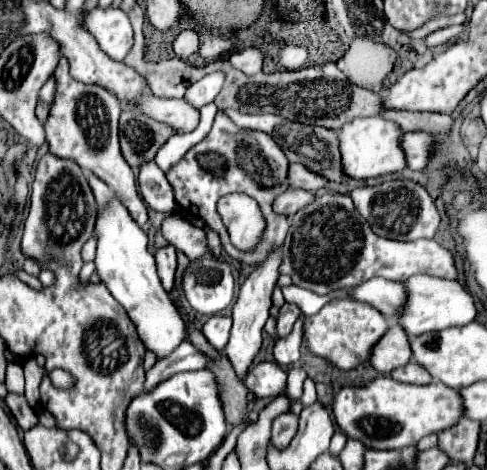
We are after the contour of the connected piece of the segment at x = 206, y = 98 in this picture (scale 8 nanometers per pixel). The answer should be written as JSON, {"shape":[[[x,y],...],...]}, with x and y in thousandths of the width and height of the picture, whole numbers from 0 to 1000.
{"shape":[[[435,151],[427,160],[419,160],[415,168],[407,168],[402,177],[394,177],[382,194],[382,215],[411,232],[423,219],[435,219],[444,211],[444,202],[452,198],[456,181],[460,181],[460,155],[456,151]]]}

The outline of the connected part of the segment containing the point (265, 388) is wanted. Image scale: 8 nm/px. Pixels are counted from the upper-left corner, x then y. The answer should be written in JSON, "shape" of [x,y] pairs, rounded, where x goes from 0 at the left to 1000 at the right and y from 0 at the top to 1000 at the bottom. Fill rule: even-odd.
{"shape":[[[526,772],[501,802],[501,819],[530,849],[587,840],[587,789],[567,772]]]}

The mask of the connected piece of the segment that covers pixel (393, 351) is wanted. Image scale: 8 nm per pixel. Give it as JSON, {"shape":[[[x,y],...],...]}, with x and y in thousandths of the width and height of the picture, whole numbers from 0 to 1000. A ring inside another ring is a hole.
{"shape":[[[805,691],[760,747],[760,777],[780,794],[801,794],[805,785],[834,777],[842,760],[838,713],[821,700],[821,691]]]}

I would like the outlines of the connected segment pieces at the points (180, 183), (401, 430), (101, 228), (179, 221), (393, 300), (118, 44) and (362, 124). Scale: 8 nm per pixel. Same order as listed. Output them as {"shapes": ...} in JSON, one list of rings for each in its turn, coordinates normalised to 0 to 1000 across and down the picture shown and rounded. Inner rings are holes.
{"shapes":[[[[448,236],[444,253],[439,253],[439,266],[435,266],[435,279],[423,287],[423,296],[415,296],[407,309],[398,309],[366,351],[357,351],[341,377],[345,385],[353,389],[357,398],[357,415],[361,415],[361,428],[370,436],[370,445],[386,449],[390,457],[402,457],[411,466],[423,470],[423,479],[444,491],[456,509],[456,526],[460,534],[485,551],[485,555],[497,555],[505,564],[522,564],[538,560],[559,530],[575,526],[587,496],[591,496],[591,462],[579,462],[571,453],[563,453],[559,445],[559,432],[563,432],[563,419],[579,415],[595,394],[587,394],[587,360],[591,360],[591,338],[587,330],[571,317],[571,309],[554,309],[554,330],[546,330],[534,309],[530,309],[530,296],[526,296],[526,279],[509,279],[509,274],[493,274],[489,266],[480,266],[472,257],[472,249],[460,240],[460,236]],[[423,326],[444,326],[452,330],[460,343],[464,343],[464,360],[460,368],[437,368],[411,355],[407,347],[407,330],[423,330]],[[468,411],[505,411],[513,419],[522,419],[550,470],[550,487],[546,487],[546,504],[534,513],[534,517],[517,530],[517,534],[489,534],[480,530],[480,521],[472,517],[472,509],[464,509],[464,483],[456,483],[456,466],[448,462],[444,453],[444,428],[456,419],[456,415],[468,415]]],[[[772,802],[743,823],[702,823],[682,849],[690,909],[715,930],[743,938],[752,955],[825,955],[854,947],[871,926],[903,921],[949,887],[940,832],[908,819],[834,819],[801,802]]],[[[234,423],[201,440],[193,504],[201,513],[197,577],[205,598],[279,687],[300,743],[316,747],[324,760],[345,755],[382,721],[382,683],[366,666],[349,623],[337,619],[329,602],[316,543],[304,534],[304,500],[279,479],[263,445]]],[[[345,457],[333,470],[333,500],[361,530],[382,538],[386,551],[411,551],[423,543],[423,500],[415,487],[386,474],[378,462]]],[[[764,589],[760,598],[747,598],[743,606],[719,615],[715,623],[723,636],[772,653],[797,679],[813,674],[817,657],[834,636],[834,615],[825,602],[793,598],[784,589]]],[[[193,19],[177,40],[177,57],[234,130],[251,130],[275,96],[271,53],[251,19]]],[[[752,249],[752,253],[727,253],[694,279],[694,304],[698,304],[698,334],[702,334],[702,368],[719,381],[760,381],[780,377],[797,368],[817,368],[834,355],[830,326],[817,313],[817,291],[825,279],[813,262],[784,253],[784,249]]]]}

